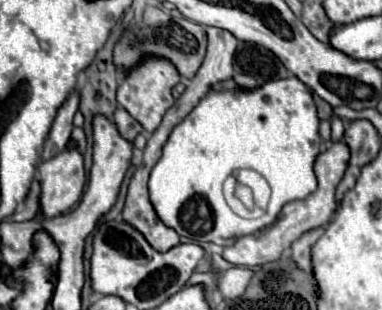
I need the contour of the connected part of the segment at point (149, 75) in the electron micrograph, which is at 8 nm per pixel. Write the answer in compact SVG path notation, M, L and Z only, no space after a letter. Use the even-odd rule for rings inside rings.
M146 56L146 60L138 64L138 68L130 68L128 76L122 78L122 84L116 90L116 98L118 104L126 108L128 114L144 126L146 132L154 132L162 122L166 110L174 104L172 88L178 82L180 82L180 74L174 68L174 64L170 64L170 60L162 60L160 56Z

